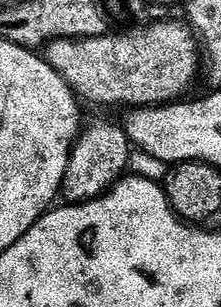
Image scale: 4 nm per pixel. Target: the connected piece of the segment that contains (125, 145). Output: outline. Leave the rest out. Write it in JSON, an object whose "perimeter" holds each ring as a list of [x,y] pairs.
{"perimeter":[[[94,120],[79,133],[70,152],[68,168],[65,169],[61,199],[68,204],[78,205],[103,196],[129,169],[132,146],[125,129],[108,120]]]}

